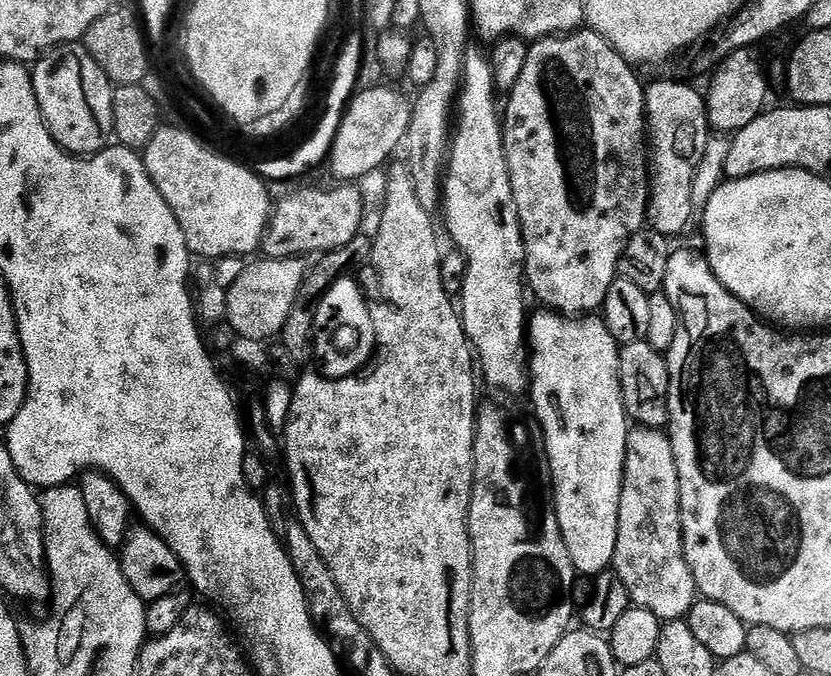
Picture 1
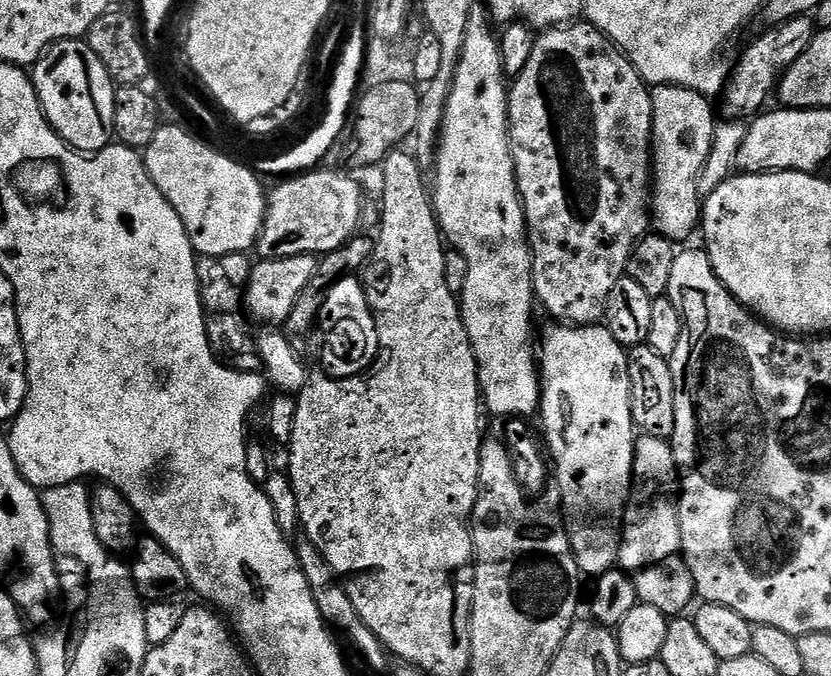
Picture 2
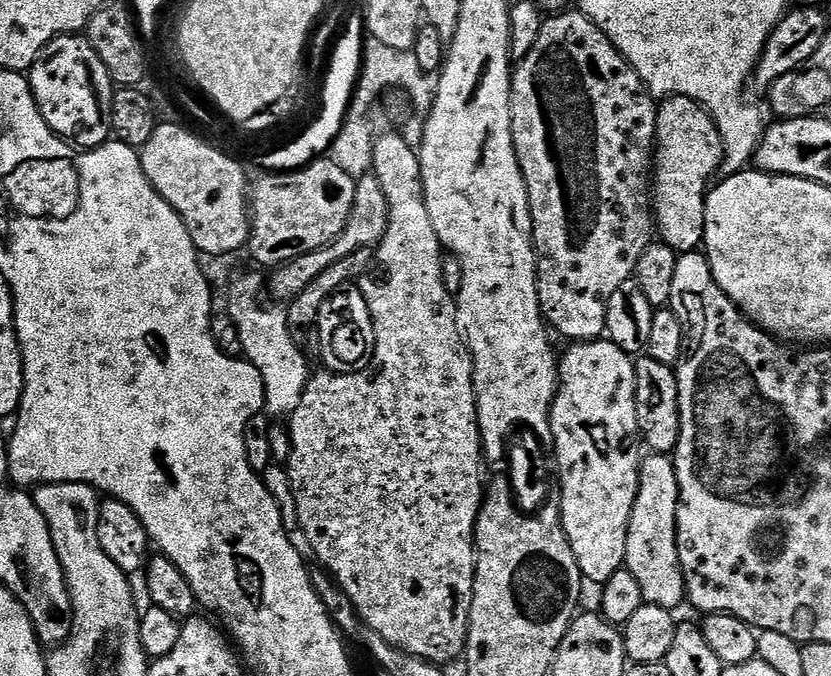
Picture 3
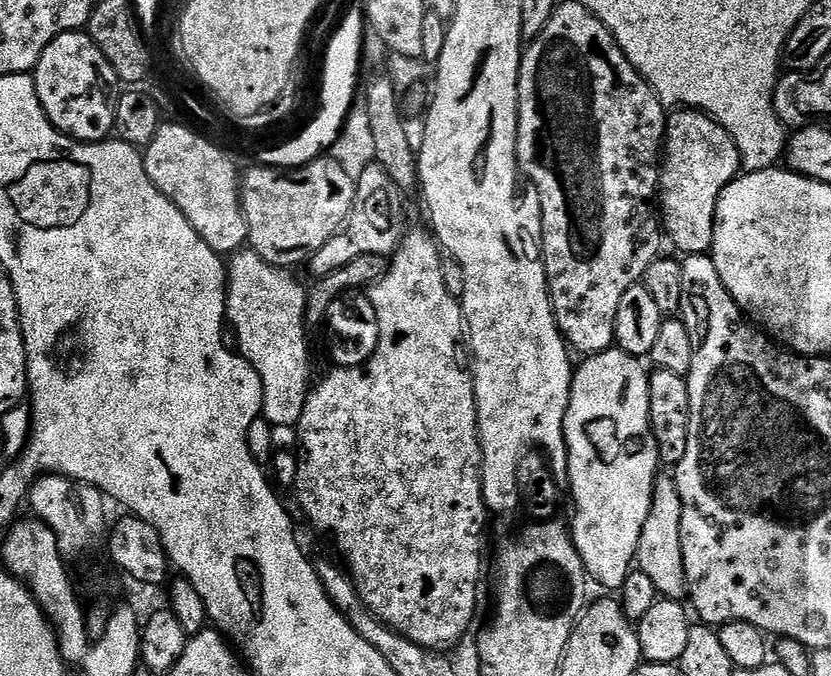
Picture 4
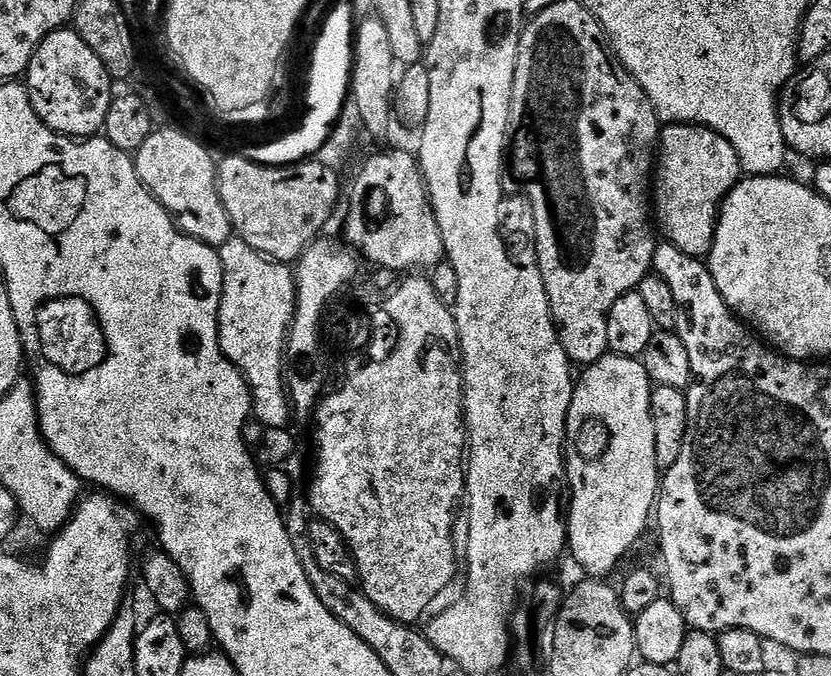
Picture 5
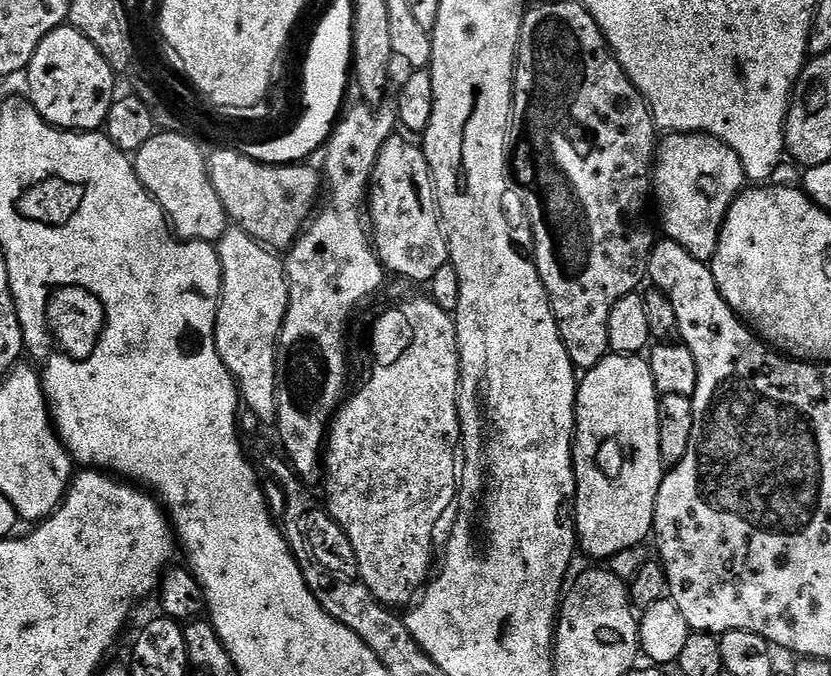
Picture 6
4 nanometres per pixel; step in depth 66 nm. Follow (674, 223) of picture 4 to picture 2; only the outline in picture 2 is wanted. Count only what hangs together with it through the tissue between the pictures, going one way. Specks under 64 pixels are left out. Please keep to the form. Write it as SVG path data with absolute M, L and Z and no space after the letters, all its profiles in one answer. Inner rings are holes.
M657 84L652 94L652 199L650 220L655 231L667 240L681 242L697 235L702 224L702 197L700 175L706 162L712 157L712 143L716 141L718 117L712 113L713 101L700 92L683 88L677 84Z

